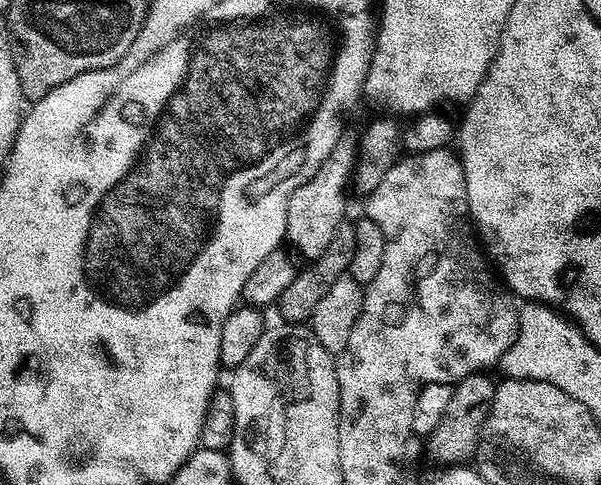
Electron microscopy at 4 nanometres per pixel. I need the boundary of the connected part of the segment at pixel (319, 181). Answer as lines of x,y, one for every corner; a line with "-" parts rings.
341,140
334,148
334,152
330,152
328,159
318,168
318,172
314,172
314,176
310,176
310,180
306,180
306,184
294,188
286,208
283,237
286,239
287,245
289,242
304,257
304,260
322,256
322,252
326,252
330,240
334,240
338,224
345,221
344,188
349,187
354,165
353,143

